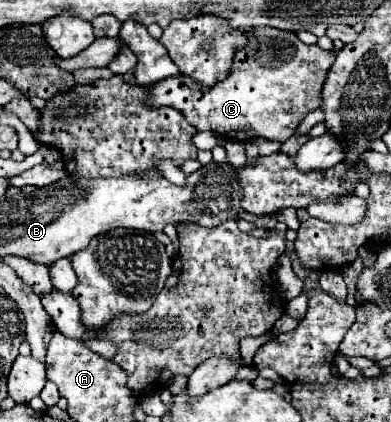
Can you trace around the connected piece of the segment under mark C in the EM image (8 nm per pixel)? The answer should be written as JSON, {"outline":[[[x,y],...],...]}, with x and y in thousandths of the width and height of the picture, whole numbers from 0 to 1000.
{"outline":[[[652,64],[637,78],[637,102],[601,121],[601,140],[586,164],[586,178],[565,197],[555,197],[535,216],[514,216],[514,201],[504,192],[473,178],[448,178],[432,187],[412,187],[412,197],[391,197],[386,206],[371,206],[376,216],[371,244],[381,254],[442,254],[463,263],[504,310],[545,310],[570,329],[637,334],[647,325],[673,325],[724,339],[754,315],[754,306],[790,263],[821,254],[826,197],[836,187],[852,145],[857,145],[852,126],[826,121],[811,107],[780,107],[744,73],[714,73],[698,64]]]}

